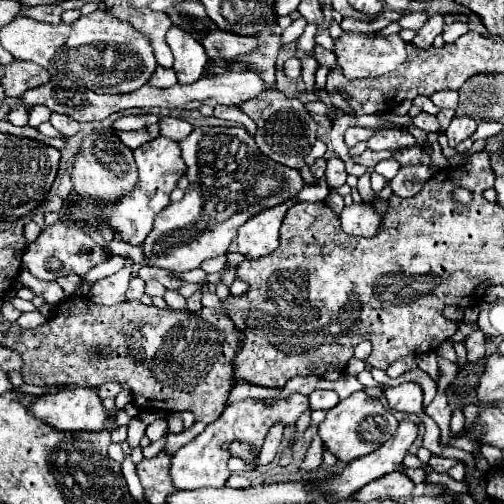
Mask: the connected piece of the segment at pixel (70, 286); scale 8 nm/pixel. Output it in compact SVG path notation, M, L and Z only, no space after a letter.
M67 275L67 277L57 279L57 283L61 285L61 289L63 289L67 295L73 295L73 293L81 287L81 277L79 277L79 275Z

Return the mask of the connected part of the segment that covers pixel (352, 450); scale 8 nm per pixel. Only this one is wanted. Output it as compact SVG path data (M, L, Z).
M357 391L327 411L325 421L319 425L319 437L323 439L325 449L329 449L343 463L349 463L361 455L369 455L389 441L393 431L397 431L397 425L397 417L385 409L379 399L369 397L365 391Z

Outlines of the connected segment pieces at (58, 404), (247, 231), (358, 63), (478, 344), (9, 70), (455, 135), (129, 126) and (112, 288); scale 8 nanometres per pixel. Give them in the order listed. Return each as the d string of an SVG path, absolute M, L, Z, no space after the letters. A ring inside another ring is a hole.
M61 387L57 393L39 397L37 403L29 407L37 419L59 429L59 431L103 431L107 421L107 411L97 393L89 387Z
M293 201L281 203L269 211L261 211L261 215L255 215L253 219L249 219L249 223L245 223L245 227L241 227L241 233L237 235L237 239L233 241L233 247L229 247L229 251L243 253L243 255L247 255L247 259L257 259L257 257L273 253L279 245L279 227L291 205L293 205Z
M343 33L341 39L335 41L337 65L343 69L347 79L361 77L377 77L395 71L405 61L405 41L399 35L361 35L361 33Z
M481 331L471 333L465 339L465 347L467 347L469 363L479 363L481 359L485 359L485 335Z
M15 61L5 67L5 75L3 75L1 83L9 97L19 97L27 89L41 87L49 79L51 79L51 75L41 65L27 63L27 61Z
M453 117L449 129L445 131L445 135L449 139L449 147L457 147L457 143L471 137L475 133L475 129L477 129L477 125L471 117Z
M129 115L129 117L119 117L113 127L121 129L121 131L139 131L145 129L153 123L157 123L159 117L157 115Z
M127 259L127 265L123 271L115 273L113 277L105 277L101 281L97 281L93 285L93 289L89 291L89 299L93 303L105 305L105 307L113 307L119 305L125 299L127 293L127 285L129 285L129 275L131 275L131 261Z

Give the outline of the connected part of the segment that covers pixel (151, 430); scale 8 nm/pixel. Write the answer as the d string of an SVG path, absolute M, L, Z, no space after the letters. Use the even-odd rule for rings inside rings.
M155 419L155 421L147 427L147 437L149 437L151 441L161 439L165 433L167 433L167 421L165 421L165 419Z

